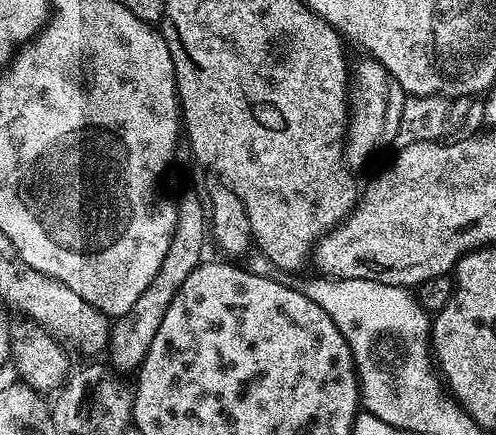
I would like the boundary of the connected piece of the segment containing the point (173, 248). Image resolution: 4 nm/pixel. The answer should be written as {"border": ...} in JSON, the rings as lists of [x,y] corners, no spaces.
{"border":[[[186,193],[176,201],[178,218],[172,235],[172,243],[168,243],[168,251],[164,255],[164,263],[160,263],[160,271],[152,275],[152,283],[140,291],[140,299],[132,303],[132,307],[117,318],[110,326],[109,368],[118,375],[137,374],[144,363],[144,355],[148,355],[148,347],[152,347],[152,338],[160,328],[160,319],[164,319],[164,311],[168,311],[168,303],[176,295],[176,291],[192,275],[192,271],[204,260],[202,252],[208,245],[208,209],[203,198],[194,193]]]}

